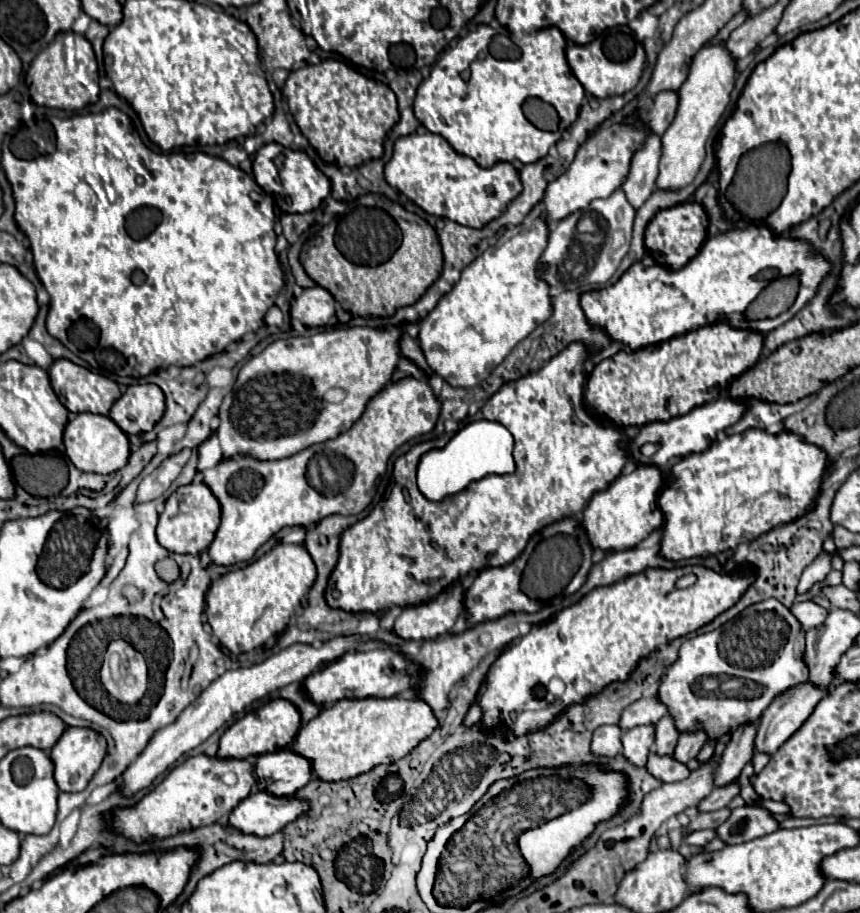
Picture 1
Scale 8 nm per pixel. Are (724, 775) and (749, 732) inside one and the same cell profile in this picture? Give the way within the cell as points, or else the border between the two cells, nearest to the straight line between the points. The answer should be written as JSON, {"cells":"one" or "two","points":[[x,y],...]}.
{"cells":"one","points":[[732,769]]}

